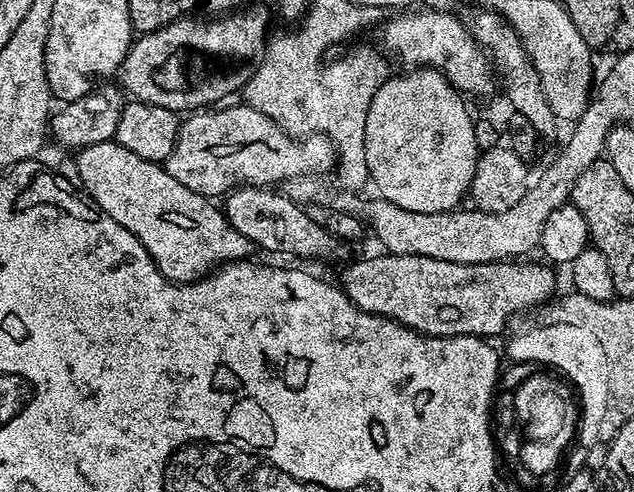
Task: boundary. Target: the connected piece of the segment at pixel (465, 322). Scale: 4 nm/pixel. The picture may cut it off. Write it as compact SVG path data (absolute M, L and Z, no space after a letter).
M424 255L381 256L352 262L342 273L340 288L365 313L391 317L427 337L494 339L510 317L533 305L545 306L555 296L555 270L546 263L522 265L526 263L511 259L465 265Z

